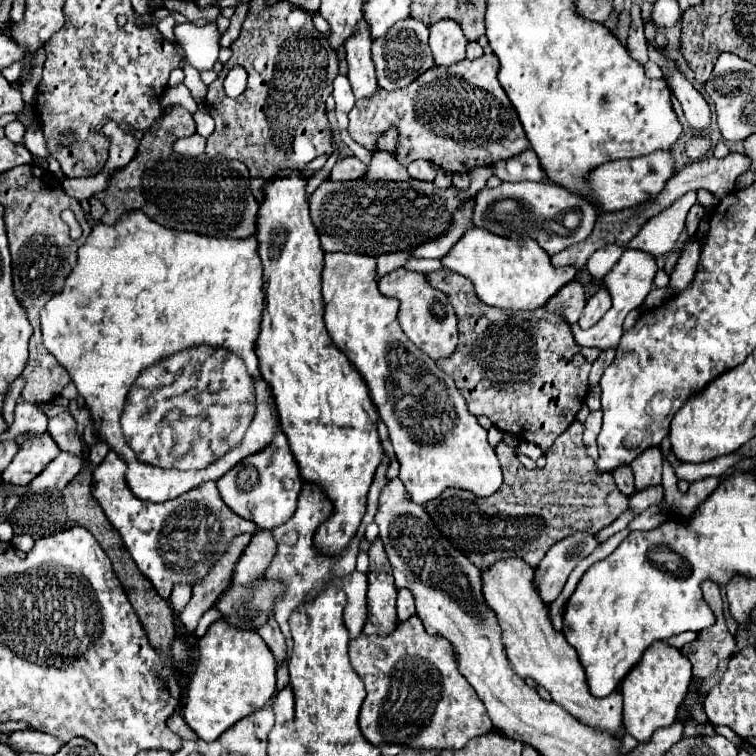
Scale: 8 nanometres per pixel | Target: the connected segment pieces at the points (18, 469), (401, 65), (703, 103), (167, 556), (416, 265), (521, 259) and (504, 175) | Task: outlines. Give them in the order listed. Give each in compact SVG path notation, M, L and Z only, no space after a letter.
M47 432L25 434L25 442L21 442L17 456L3 472L3 480L17 486L27 486L59 452L59 446L51 442Z
M413 18L397 22L385 36L375 38L373 42L373 62L377 68L377 80L383 90L399 90L405 88L409 82L413 82L417 76L421 76L425 70L433 68L433 54L427 46L429 28L423 22L417 22Z
M675 70L671 74L671 78L669 78L667 84L673 90L673 94L679 98L689 126L695 132L703 134L711 126L711 112L709 112L707 100L701 96L699 90L693 88L693 84L679 70Z
M111 450L93 470L93 496L101 504L109 522L121 534L121 540L139 570L153 582L155 590L163 598L171 596L173 584L195 584L203 578L205 566L213 566L233 536L257 530L253 522L233 514L229 506L225 506L215 482L203 482L175 500L155 504L133 496L125 480L125 470L127 462Z
M411 260L411 262L407 262L405 264L405 268L407 270L417 270L417 272L433 272L433 270L439 270L439 268L443 268L443 264L439 262L439 260Z
M471 228L469 234L463 234L461 242L449 250L447 258L441 260L445 268L457 270L467 276L477 290L477 296L497 308L505 308L511 312L517 310L535 310L543 306L561 286L571 282L577 274L575 266L553 266L551 256L537 246L533 240L507 240L497 234L491 234L481 228Z
M527 148L525 152L507 158L507 160L499 160L491 166L493 174L501 180L501 182L523 182L523 180L543 180L545 178L545 170L537 158L537 154Z

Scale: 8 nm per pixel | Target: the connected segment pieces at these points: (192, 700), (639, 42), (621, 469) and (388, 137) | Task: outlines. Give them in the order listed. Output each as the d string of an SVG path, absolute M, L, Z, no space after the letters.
M225 618L209 626L207 634L197 640L197 650L199 658L187 686L183 718L199 738L213 742L235 722L259 710L275 694L277 662L255 630L229 626Z
M633 4L631 6L631 18L633 18L633 28L629 32L627 48L637 58L637 62L645 64L647 62L647 44L645 44L645 34L643 34L643 22L641 22L641 6Z
M617 466L617 470L613 470L613 478L615 478L617 488L619 488L623 494L627 494L627 496L633 494L635 484L633 484L633 472L631 472L629 466Z
M389 128L385 134L381 134L381 138L377 142L377 148L395 154L395 146L397 146L397 128Z

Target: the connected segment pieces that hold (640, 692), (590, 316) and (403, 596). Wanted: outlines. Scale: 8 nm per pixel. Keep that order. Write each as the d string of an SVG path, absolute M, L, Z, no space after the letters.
M653 642L643 652L641 660L629 670L629 674L621 682L625 730L635 740L645 742L657 728L673 724L689 682L691 682L689 658L685 658L685 654L681 654L681 650L677 650L665 642Z
M601 286L599 292L587 300L587 304L583 308L583 314L579 318L579 326L591 328L593 324L597 324L603 318L603 314L609 310L609 306L611 306L609 292L605 290L605 286Z
M397 590L397 616L399 616L399 620L407 620L411 614L415 614L413 594L409 594L409 590Z

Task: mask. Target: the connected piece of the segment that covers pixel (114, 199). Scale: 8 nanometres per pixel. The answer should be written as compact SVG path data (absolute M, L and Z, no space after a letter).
M171 108L163 114L163 118L141 138L141 146L133 162L117 170L111 176L109 186L97 194L107 208L101 218L103 224L113 226L123 214L143 210L153 222L179 232L221 238L249 238L257 232L259 204L251 192L249 168L239 160L219 156L175 156L171 146L173 140L189 134L195 134L195 122L185 108Z

